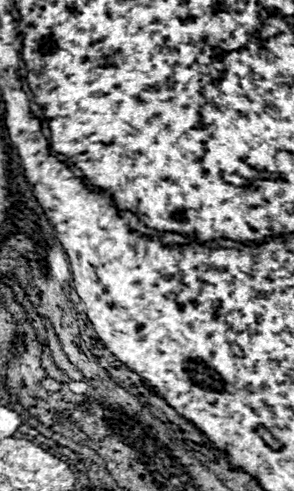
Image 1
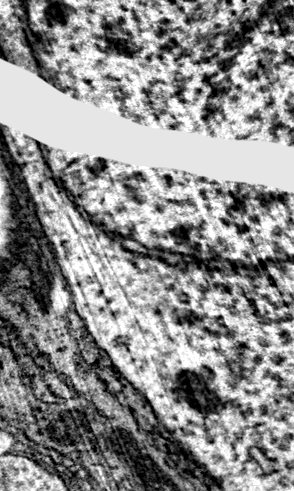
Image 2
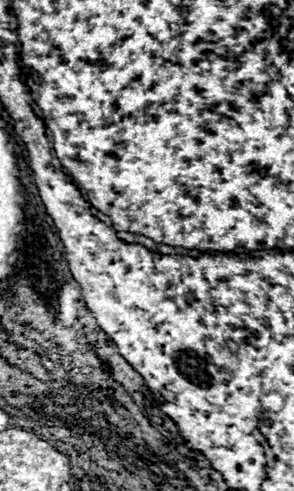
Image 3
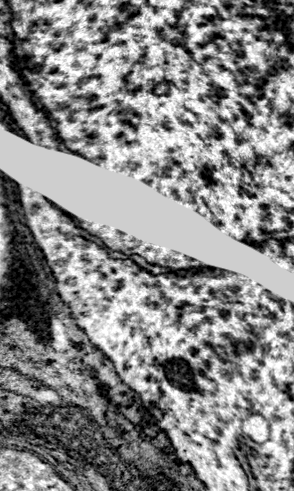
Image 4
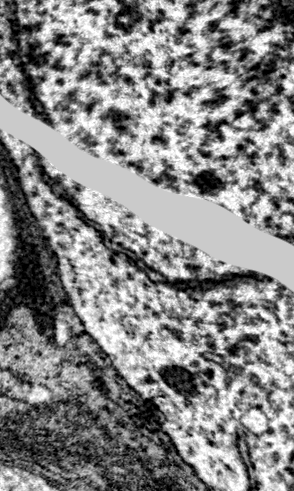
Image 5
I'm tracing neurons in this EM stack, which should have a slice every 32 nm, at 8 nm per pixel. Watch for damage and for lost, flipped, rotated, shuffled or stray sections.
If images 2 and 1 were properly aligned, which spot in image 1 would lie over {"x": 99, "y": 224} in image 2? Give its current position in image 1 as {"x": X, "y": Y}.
{"x": 108, "y": 200}

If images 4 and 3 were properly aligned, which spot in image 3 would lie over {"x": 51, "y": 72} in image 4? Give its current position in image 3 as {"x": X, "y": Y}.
{"x": 51, "y": 85}

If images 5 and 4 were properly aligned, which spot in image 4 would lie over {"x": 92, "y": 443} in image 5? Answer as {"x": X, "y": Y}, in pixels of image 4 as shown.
{"x": 98, "y": 451}

